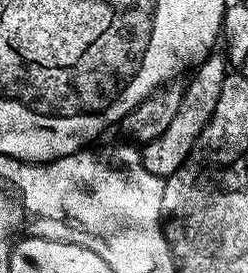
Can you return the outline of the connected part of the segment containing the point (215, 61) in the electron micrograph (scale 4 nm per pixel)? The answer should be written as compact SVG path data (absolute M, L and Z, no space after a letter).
M213 51L195 66L194 72L196 74L192 78L187 78L182 95L182 107L178 107L178 115L174 115L174 120L167 125L166 131L162 131L162 135L158 135L158 139L150 139L150 143L143 146L140 158L146 171L150 171L150 175L166 179L174 175L174 171L178 171L182 163L186 163L194 143L198 143L206 123L210 123L214 107L218 107L218 95L222 91L224 78L229 76L230 69L224 62L223 55L219 51Z

